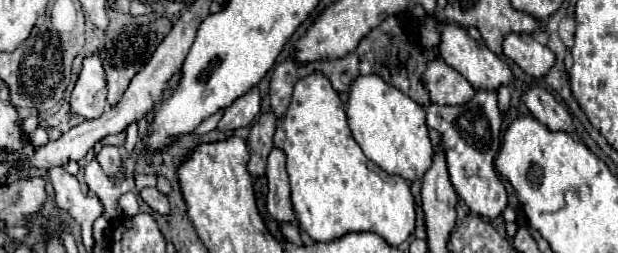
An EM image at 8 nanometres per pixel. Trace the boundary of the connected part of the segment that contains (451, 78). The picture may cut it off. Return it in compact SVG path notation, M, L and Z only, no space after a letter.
M431 59L421 77L429 99L437 105L459 105L471 99L473 85L443 59Z

